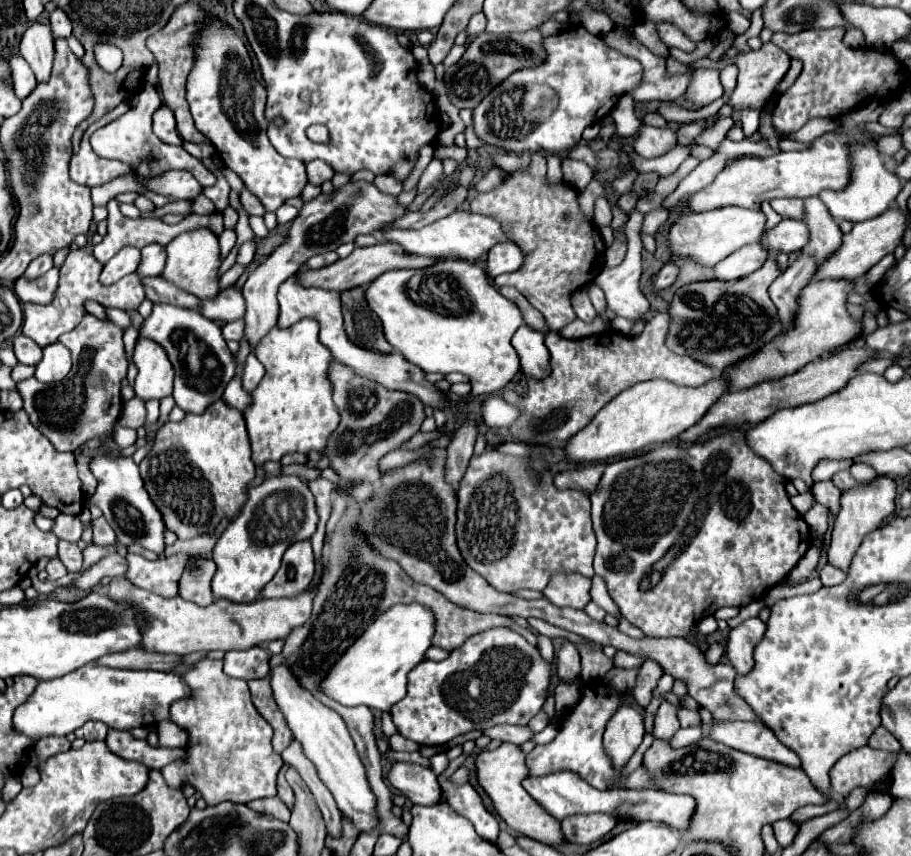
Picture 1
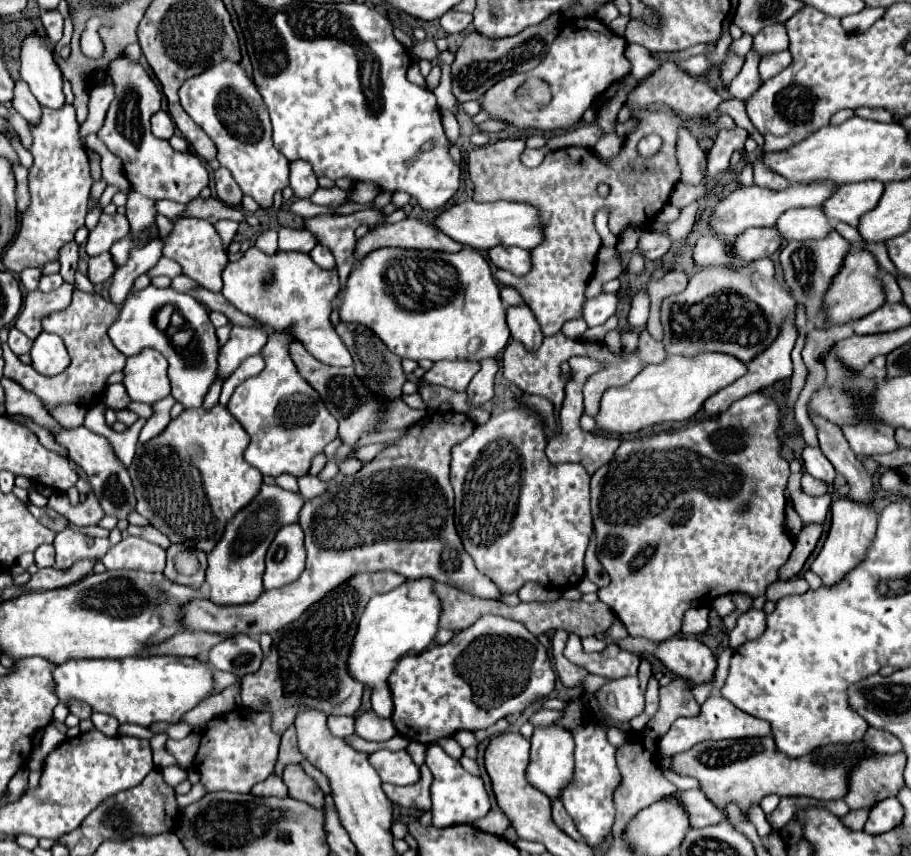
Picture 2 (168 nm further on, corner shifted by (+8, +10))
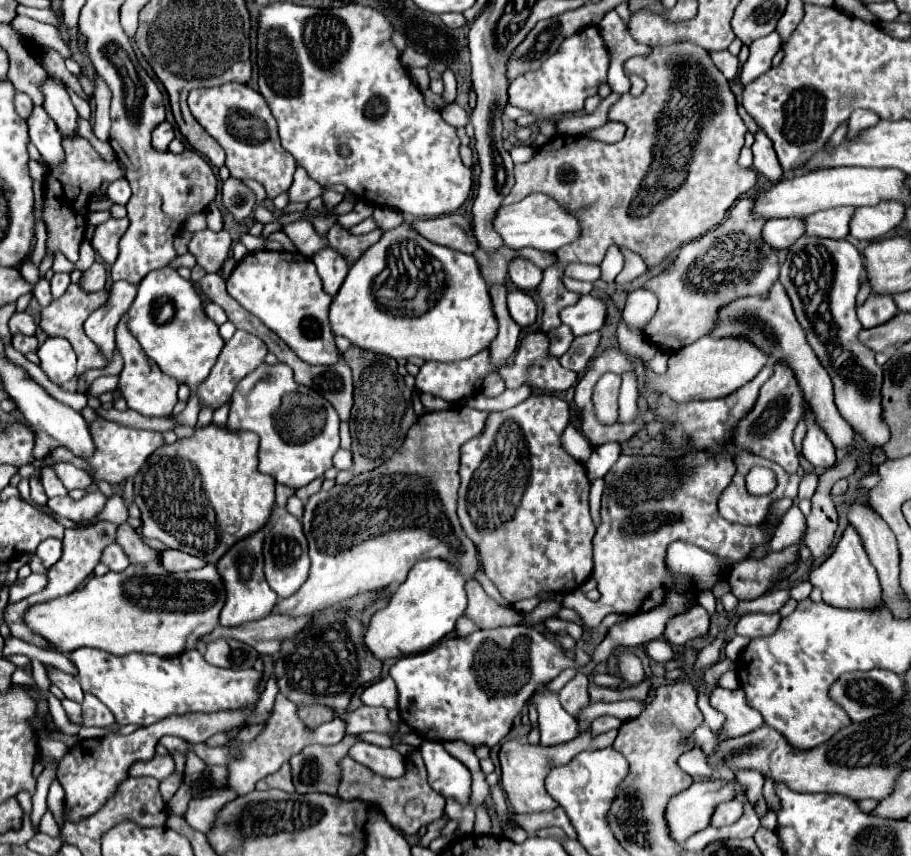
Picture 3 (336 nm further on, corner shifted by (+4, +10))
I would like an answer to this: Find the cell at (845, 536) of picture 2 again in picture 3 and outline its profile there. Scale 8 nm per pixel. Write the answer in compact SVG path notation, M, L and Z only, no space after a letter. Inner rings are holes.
M849 524L837 542L833 554L811 572L811 584L821 588L823 600L831 602L839 608L875 608L881 604L881 588L879 578L875 576L875 568L869 562L869 556L863 548L861 536L855 532L855 528Z

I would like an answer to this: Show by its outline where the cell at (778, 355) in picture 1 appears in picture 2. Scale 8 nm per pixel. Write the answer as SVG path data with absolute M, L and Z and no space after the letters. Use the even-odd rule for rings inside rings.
M851 250L845 256L845 264L843 264L841 272L835 276L831 288L827 290L827 296L825 296L825 308L827 308L827 316L831 318L831 324L837 326L837 324L845 324L849 320L863 318L863 316L871 314L873 310L877 310L879 306L883 306L883 302L885 302L885 292L883 292L881 268L879 268L877 260L867 250Z

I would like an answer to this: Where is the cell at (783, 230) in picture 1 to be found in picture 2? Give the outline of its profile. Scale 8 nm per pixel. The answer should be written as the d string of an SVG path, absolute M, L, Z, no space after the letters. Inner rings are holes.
M795 208L777 220L777 230L787 240L817 240L827 236L833 226L821 208Z

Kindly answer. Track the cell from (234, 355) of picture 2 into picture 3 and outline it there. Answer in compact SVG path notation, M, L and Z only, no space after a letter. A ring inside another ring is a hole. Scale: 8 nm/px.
M235 332L233 338L229 342L225 342L225 346L217 358L217 364L211 370L211 376L199 386L201 406L213 406L213 408L223 406L231 398L239 380L243 376L247 376L249 372L253 372L263 362L265 354L267 354L267 346L263 344L263 340L259 340L257 336L247 334L247 332Z

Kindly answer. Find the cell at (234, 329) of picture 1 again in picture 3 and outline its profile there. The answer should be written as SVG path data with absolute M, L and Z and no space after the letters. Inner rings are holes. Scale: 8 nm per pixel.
M209 302L207 306L205 306L205 314L217 324L217 326L221 326L223 322L227 322L227 316L225 316L225 312L217 306L217 304L213 304L213 302Z

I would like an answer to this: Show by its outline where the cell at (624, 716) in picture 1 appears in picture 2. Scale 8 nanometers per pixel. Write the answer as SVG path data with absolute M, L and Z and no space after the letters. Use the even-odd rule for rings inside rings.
M637 676L611 680L605 686L601 686L595 692L595 696L609 726L613 726L615 722L629 722L631 718L643 712L645 704L645 696L643 690L639 688Z

